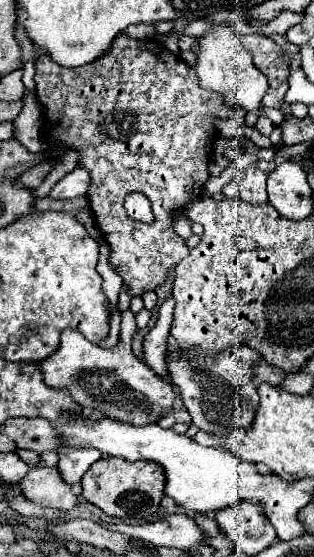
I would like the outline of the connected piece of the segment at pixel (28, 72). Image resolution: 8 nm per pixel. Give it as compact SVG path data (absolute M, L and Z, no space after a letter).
M27 60L23 64L23 84L25 84L27 90L35 90L33 76L35 76L35 64L33 64L33 60Z

